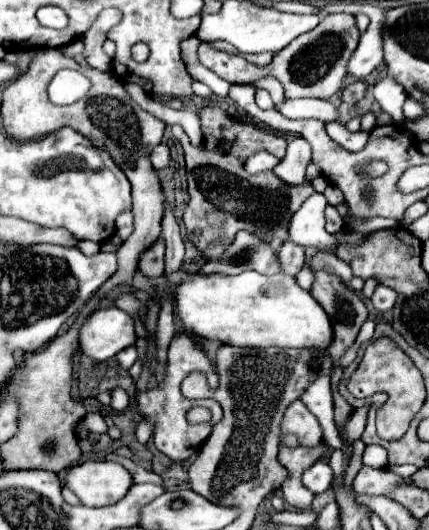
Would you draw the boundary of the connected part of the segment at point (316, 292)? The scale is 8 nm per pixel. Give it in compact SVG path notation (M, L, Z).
M324 270L314 272L314 284L312 284L310 292L312 292L312 296L320 302L320 306L328 312L328 316L330 316L330 320L332 320L332 326L334 326L334 342L332 342L332 346L330 346L330 356L332 356L332 360L336 362L336 360L342 358L344 350L346 350L348 346L352 346L352 342L356 340L360 326L362 326L364 320L368 318L368 310L366 310L364 302L356 296L356 292L350 290L350 288L342 282L340 276L330 274L330 272L324 272Z

